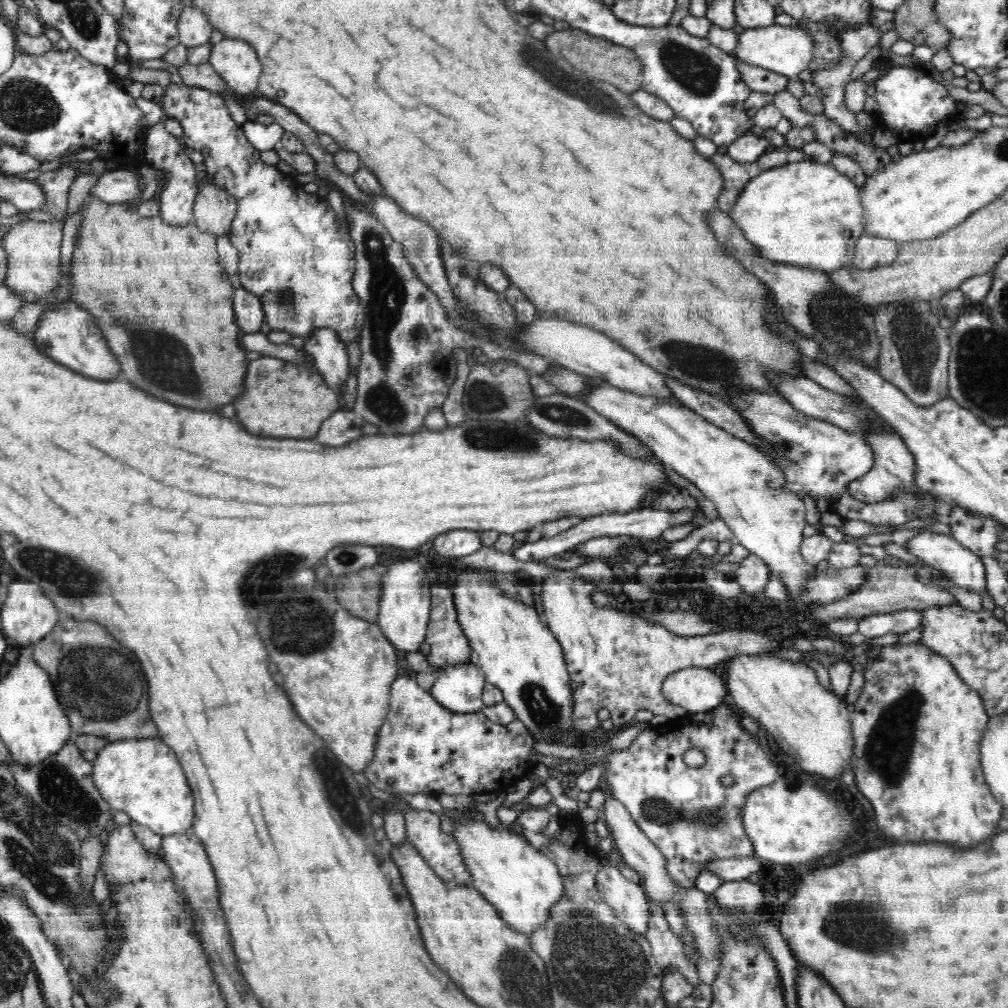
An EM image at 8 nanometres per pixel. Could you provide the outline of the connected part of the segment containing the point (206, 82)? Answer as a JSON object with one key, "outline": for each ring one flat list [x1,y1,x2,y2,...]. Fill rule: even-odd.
{"outline":[[185,62,178,72,183,83,188,86,202,87,219,94,229,94,228,85,222,80,222,77,216,73,209,62,206,64,190,64]]}

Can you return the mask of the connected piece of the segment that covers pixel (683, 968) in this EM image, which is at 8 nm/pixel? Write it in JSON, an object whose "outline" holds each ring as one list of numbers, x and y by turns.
{"outline":[[647,897,651,913,648,919,648,930,645,937,650,941,651,949,661,973,668,974,668,970,677,970,690,984,698,986,699,979,695,961,688,959,684,953,682,939,672,931,673,929,666,920,664,907,661,903,654,902]]}

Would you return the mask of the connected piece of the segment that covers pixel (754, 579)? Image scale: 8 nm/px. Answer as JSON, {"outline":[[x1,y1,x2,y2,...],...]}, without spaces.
{"outline":[[750,552,742,562,739,562,739,568,733,579,741,586,744,595,749,597,764,592,764,586,770,575,766,562]]}

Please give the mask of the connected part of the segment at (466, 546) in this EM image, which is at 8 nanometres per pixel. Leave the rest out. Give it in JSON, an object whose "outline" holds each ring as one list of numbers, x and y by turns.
{"outline":[[458,529,440,534,434,539,434,550,438,555,453,558,463,557,480,550,483,546,480,543,479,532,468,529]]}

